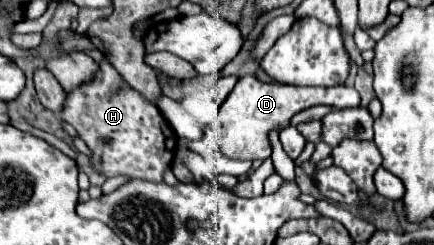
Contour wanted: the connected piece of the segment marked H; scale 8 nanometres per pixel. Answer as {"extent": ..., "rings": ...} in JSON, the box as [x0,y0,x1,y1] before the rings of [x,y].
{"extent":[61,60,177,182],"rings":[[[101,60],[99,74],[89,82],[67,92],[65,106],[61,110],[61,120],[71,124],[81,140],[93,152],[91,160],[97,172],[107,178],[117,174],[127,174],[129,178],[161,182],[163,170],[171,166],[173,150],[177,146],[177,136],[167,124],[157,106],[143,100],[137,90],[129,90],[127,82],[119,78],[117,70]]]}

